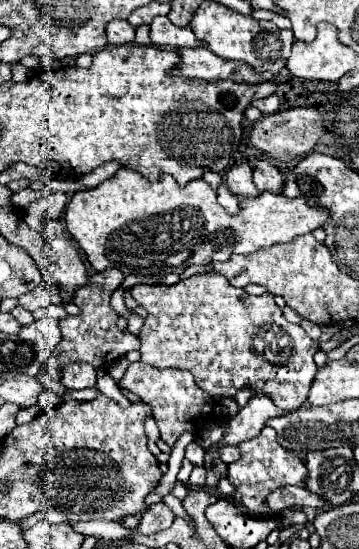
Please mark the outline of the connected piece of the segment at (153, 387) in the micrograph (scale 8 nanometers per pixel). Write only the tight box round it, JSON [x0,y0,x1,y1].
[121,362,213,446]

